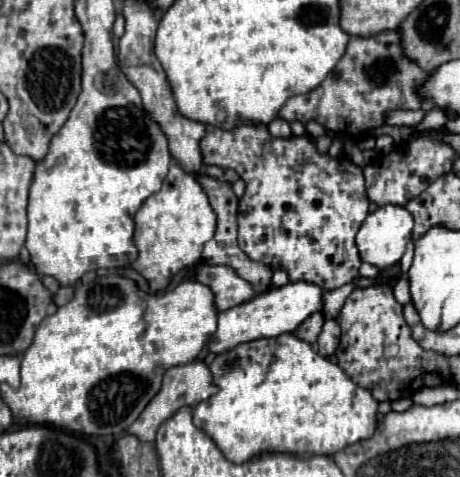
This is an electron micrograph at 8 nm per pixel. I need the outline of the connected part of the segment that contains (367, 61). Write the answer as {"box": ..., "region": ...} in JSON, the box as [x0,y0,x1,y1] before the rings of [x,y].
{"box":[278,30,430,136],"region":[[[386,30],[370,38],[352,36],[346,54],[328,74],[328,78],[316,90],[292,96],[282,106],[278,116],[288,122],[316,120],[338,134],[342,132],[344,136],[356,136],[368,128],[382,126],[384,112],[388,110],[420,110],[424,96],[418,92],[418,88],[422,88],[428,78],[430,74],[420,70],[420,66],[416,66],[416,62],[404,54],[400,30]]]}

